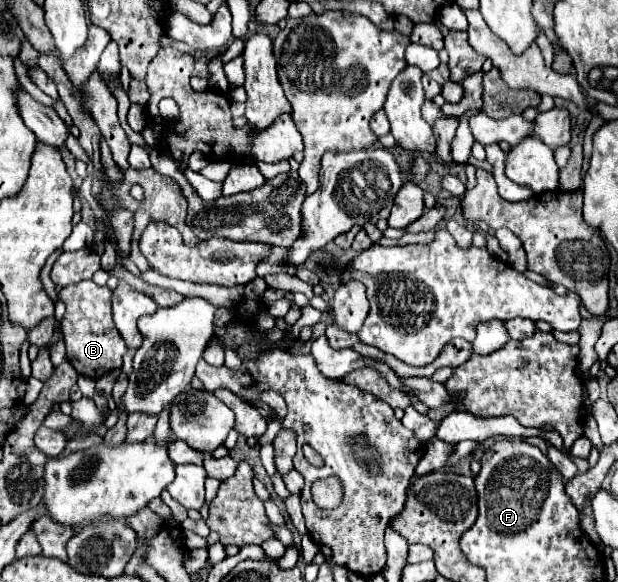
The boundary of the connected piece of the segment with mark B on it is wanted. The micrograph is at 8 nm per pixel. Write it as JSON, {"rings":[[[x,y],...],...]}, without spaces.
{"rings":[[[81,281],[77,285],[63,287],[59,291],[59,297],[63,299],[67,307],[61,325],[63,325],[63,335],[65,335],[67,359],[75,367],[75,371],[83,377],[99,379],[107,375],[109,371],[121,367],[127,347],[117,329],[113,327],[113,319],[111,319],[113,291],[93,281]]]}

